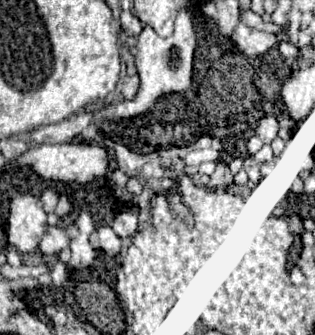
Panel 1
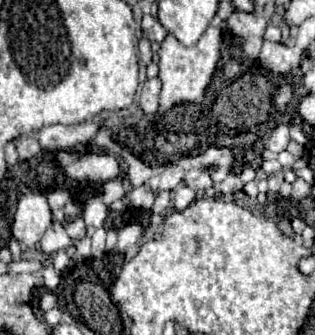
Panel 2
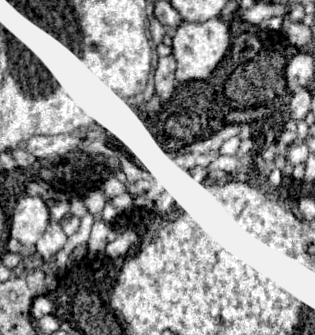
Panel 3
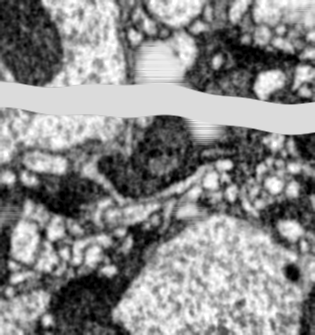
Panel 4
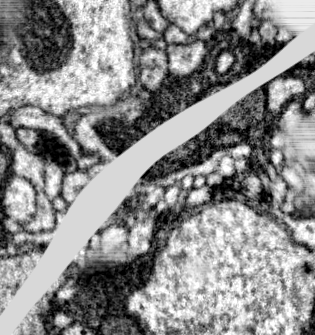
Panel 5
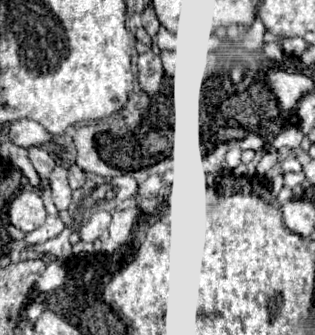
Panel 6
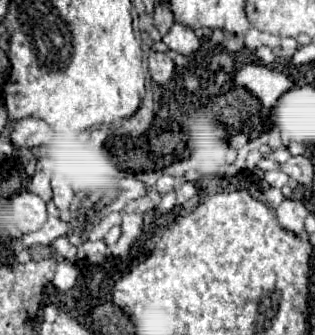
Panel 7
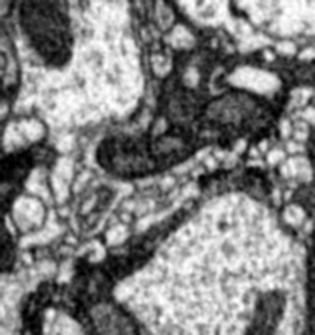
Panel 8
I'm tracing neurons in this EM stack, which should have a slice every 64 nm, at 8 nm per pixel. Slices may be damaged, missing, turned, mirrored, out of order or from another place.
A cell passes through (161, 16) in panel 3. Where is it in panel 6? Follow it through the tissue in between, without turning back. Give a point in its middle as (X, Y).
(150, 20)

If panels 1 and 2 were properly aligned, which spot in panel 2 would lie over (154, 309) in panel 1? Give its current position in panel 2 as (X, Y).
(152, 314)

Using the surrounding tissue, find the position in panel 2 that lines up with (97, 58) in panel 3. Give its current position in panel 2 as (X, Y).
(86, 75)

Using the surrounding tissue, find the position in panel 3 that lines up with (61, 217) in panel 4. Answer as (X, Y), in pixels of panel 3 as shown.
(65, 194)

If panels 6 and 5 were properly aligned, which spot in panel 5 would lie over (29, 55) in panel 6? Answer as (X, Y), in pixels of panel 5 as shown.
(36, 52)

